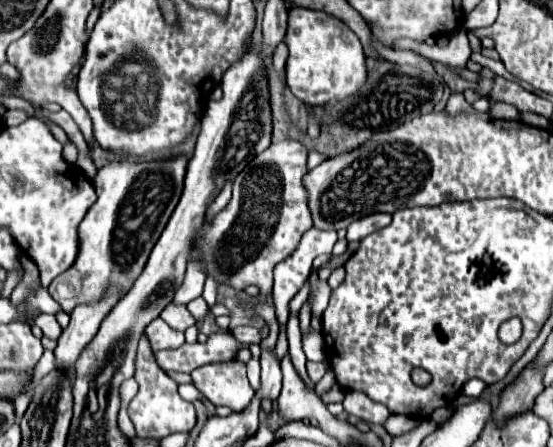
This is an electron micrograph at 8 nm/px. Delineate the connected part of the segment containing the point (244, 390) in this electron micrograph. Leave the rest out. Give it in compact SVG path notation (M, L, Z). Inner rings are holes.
M241 361L209 363L197 367L191 377L195 387L213 405L227 405L233 413L245 411L255 395L245 373L245 363Z

